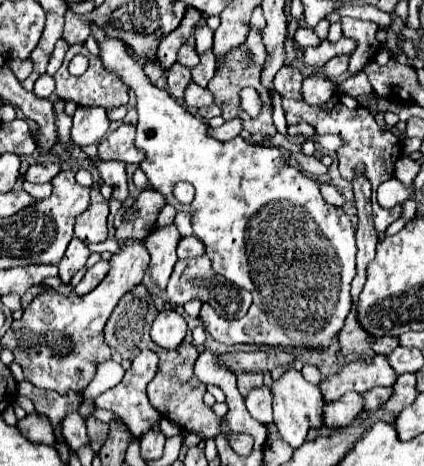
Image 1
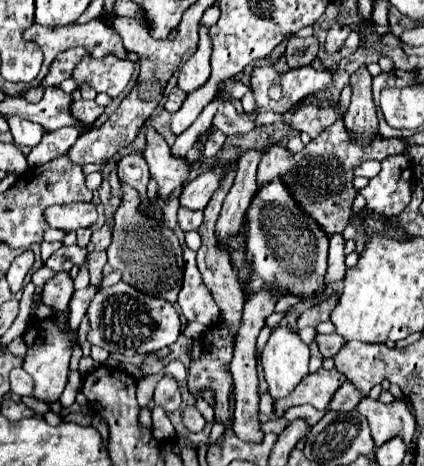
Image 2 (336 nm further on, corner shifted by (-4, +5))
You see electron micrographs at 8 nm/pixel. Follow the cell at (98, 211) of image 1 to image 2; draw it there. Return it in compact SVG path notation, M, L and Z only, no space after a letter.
M71 202L67 206L47 208L45 216L51 228L59 228L63 232L75 232L79 228L93 226L99 214L91 202Z

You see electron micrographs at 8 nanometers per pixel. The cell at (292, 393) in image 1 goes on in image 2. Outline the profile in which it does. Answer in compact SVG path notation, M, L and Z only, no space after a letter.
M281 326L271 332L265 350L261 352L261 364L269 394L279 400L293 392L293 388L309 374L307 362L309 346L299 338L297 332Z

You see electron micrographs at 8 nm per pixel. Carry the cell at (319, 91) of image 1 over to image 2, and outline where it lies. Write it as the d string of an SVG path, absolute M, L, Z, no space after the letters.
M339 24L331 26L331 30L327 32L327 40L325 40L325 52L327 52L327 54L339 52L339 48L341 48L341 44L347 40L349 32L351 32L351 30L345 28L345 26L339 26Z

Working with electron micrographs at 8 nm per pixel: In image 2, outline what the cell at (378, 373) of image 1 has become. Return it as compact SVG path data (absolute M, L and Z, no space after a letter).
M337 368L307 374L303 378L303 384L299 384L295 388L295 392L291 392L291 396L287 396L287 400L275 400L275 412L279 416L283 416L283 412L289 406L299 406L299 404L311 404L317 410L327 410L333 394L345 382L347 382L347 378Z

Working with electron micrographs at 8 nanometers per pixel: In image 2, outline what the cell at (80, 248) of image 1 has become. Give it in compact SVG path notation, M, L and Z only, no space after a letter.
M57 272L45 286L43 286L43 302L51 308L67 312L71 294L75 292L73 288L73 278L69 272Z

